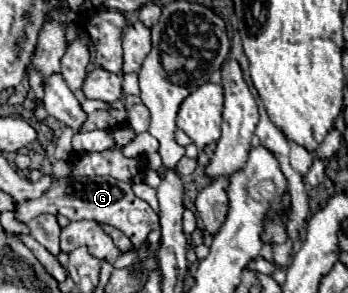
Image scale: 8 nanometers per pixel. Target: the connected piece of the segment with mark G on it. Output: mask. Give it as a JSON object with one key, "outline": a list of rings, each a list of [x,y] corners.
{"outline":[[[66,177],[58,179],[52,183],[52,187],[38,199],[30,199],[24,203],[18,203],[16,209],[16,219],[20,223],[28,223],[32,217],[38,217],[42,213],[52,213],[52,215],[64,215],[70,221],[98,221],[112,225],[120,229],[132,243],[134,247],[140,247],[148,233],[158,225],[158,215],[152,211],[152,207],[134,197],[132,185],[116,181],[114,177]]]}

